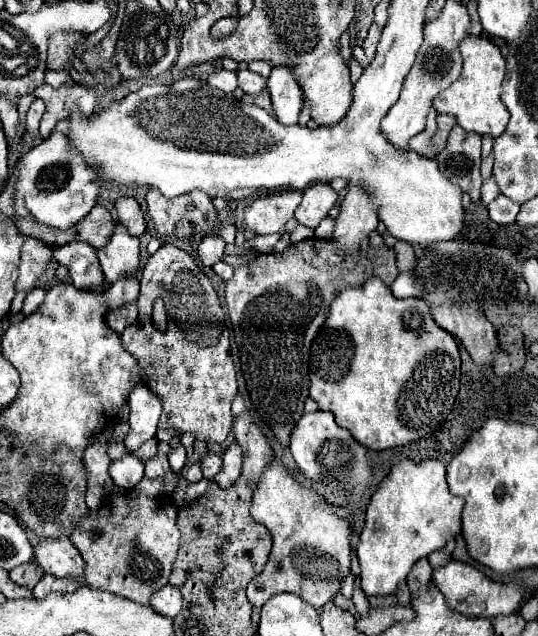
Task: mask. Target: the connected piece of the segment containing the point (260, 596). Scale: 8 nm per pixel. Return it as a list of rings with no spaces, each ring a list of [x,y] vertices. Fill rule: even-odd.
[[[273,458],[263,470],[251,500],[251,516],[273,536],[273,550],[265,570],[247,586],[247,598],[253,606],[263,606],[273,594],[291,592],[315,608],[323,608],[337,592],[341,580],[349,574],[351,528],[339,520],[323,496],[295,482],[281,460]]]

